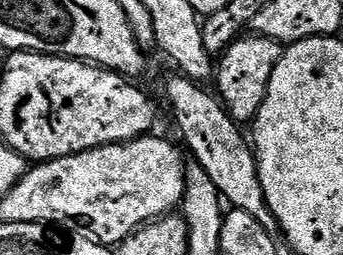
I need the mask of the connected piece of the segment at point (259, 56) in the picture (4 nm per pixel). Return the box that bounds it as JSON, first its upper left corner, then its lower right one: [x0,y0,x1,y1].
[216,33,283,125]

